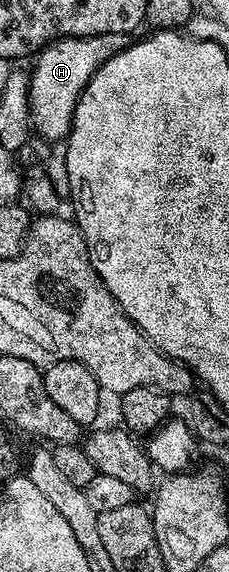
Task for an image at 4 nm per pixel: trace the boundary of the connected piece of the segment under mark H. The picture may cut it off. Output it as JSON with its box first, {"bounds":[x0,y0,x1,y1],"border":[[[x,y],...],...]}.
{"bounds":[28,33,130,143],"border":[[[103,33],[89,37],[62,37],[35,54],[36,66],[30,69],[28,79],[28,115],[31,128],[48,143],[60,143],[72,130],[72,116],[78,99],[106,59],[118,55],[130,44],[129,34]]]}

